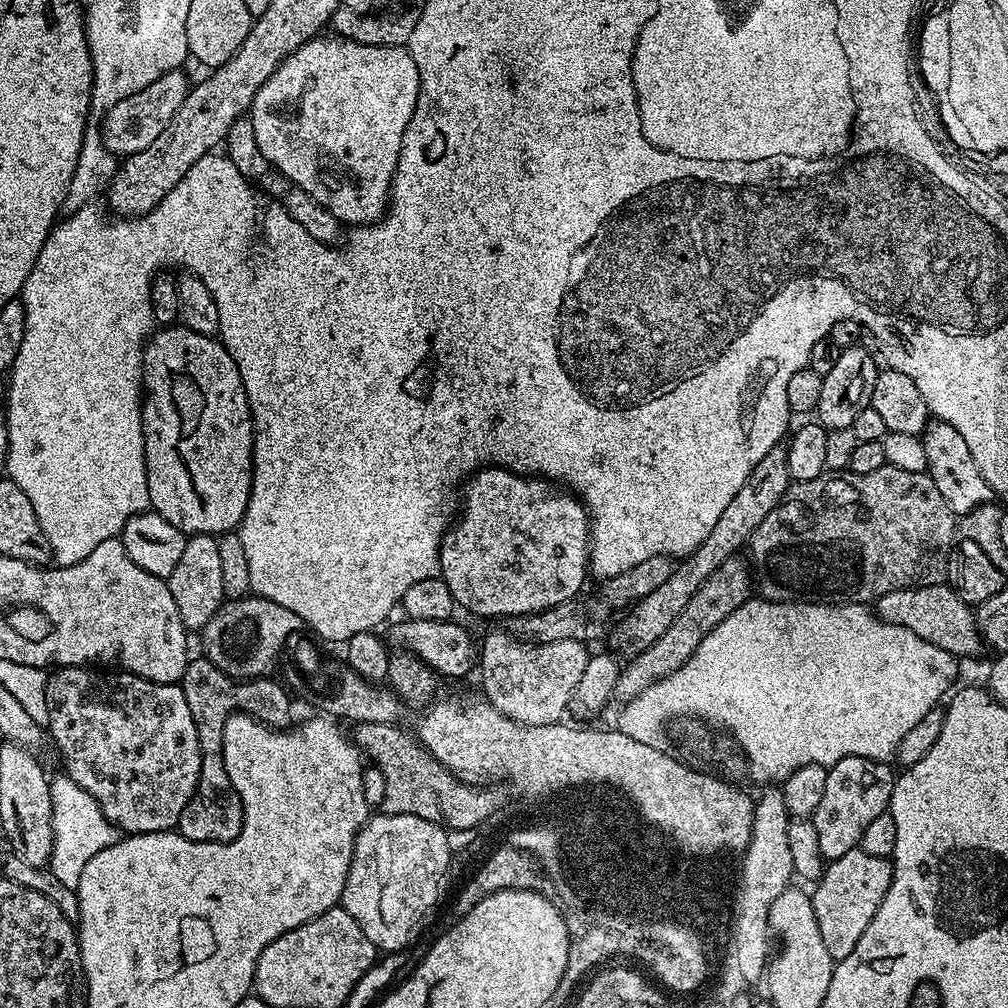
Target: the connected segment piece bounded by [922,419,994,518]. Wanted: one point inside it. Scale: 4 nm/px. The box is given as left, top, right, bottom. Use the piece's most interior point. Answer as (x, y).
(951, 467)

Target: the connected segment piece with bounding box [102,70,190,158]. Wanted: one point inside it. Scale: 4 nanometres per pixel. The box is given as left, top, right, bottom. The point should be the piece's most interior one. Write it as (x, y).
(131, 125)

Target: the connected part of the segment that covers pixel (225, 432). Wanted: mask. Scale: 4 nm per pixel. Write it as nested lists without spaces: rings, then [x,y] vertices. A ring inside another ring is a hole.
[[[168,326],[157,331],[151,337],[150,346],[144,349],[142,415],[144,417],[144,465],[151,511],[166,518],[166,522],[175,524],[178,531],[201,538],[216,538],[221,534],[239,529],[240,519],[246,514],[252,489],[252,411],[248,405],[246,390],[242,386],[242,378],[238,374],[238,366],[234,358],[230,358],[223,343],[211,336],[201,336],[200,333],[192,332],[183,326]]]

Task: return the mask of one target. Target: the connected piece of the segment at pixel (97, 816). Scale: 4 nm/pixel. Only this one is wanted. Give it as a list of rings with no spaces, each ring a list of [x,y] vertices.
[[[56,782],[52,789],[52,859],[50,873],[63,886],[75,889],[80,881],[86,862],[102,850],[106,850],[118,839],[118,829],[102,812],[102,806],[86,790]]]

